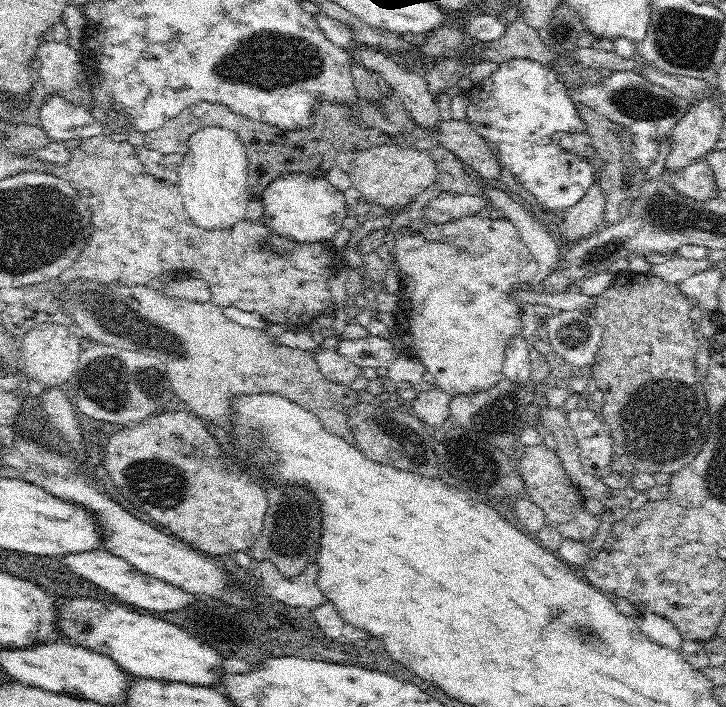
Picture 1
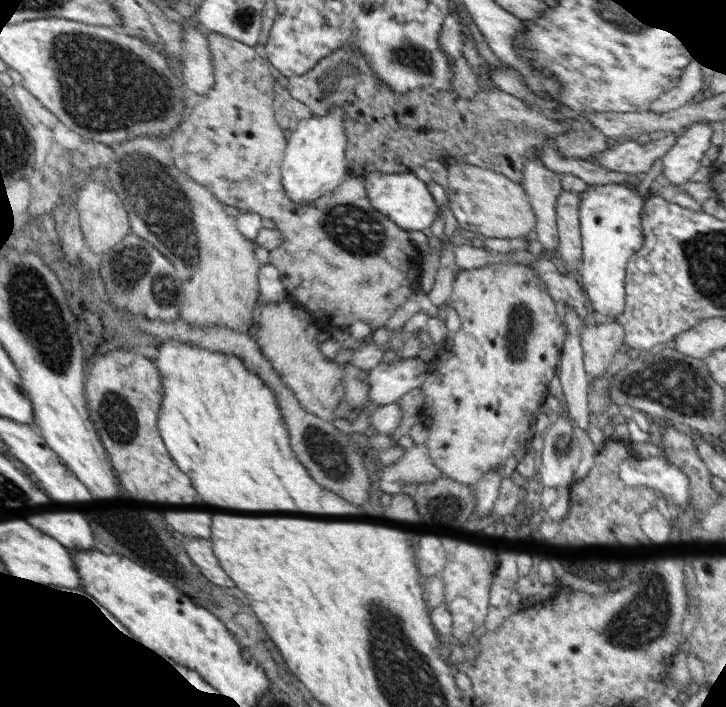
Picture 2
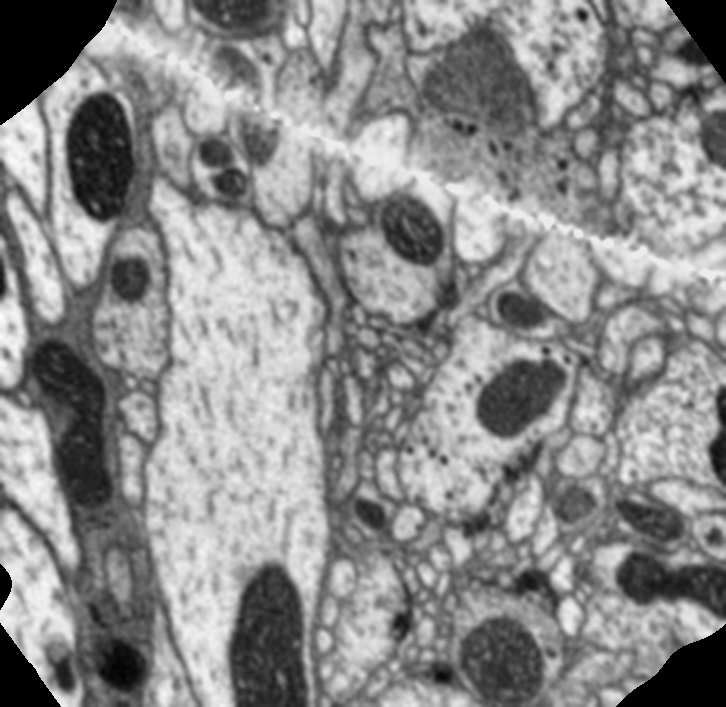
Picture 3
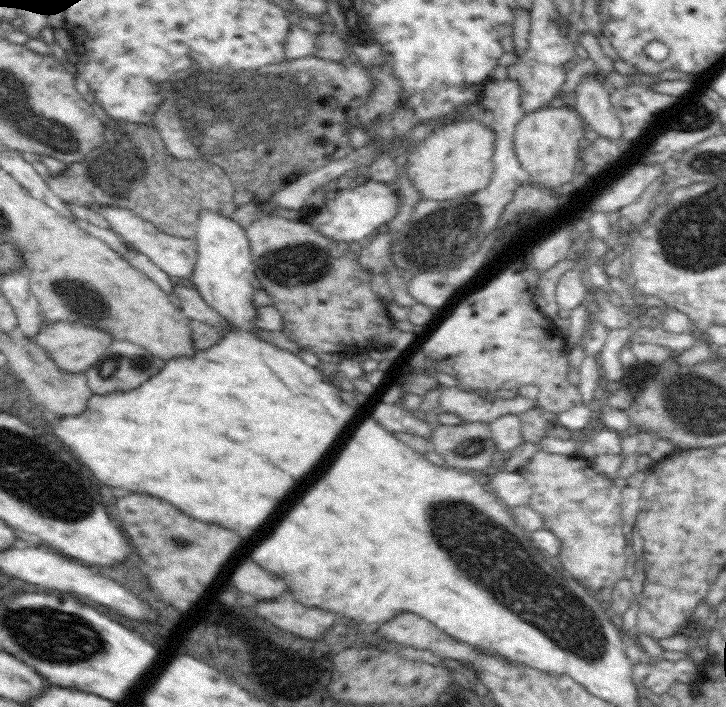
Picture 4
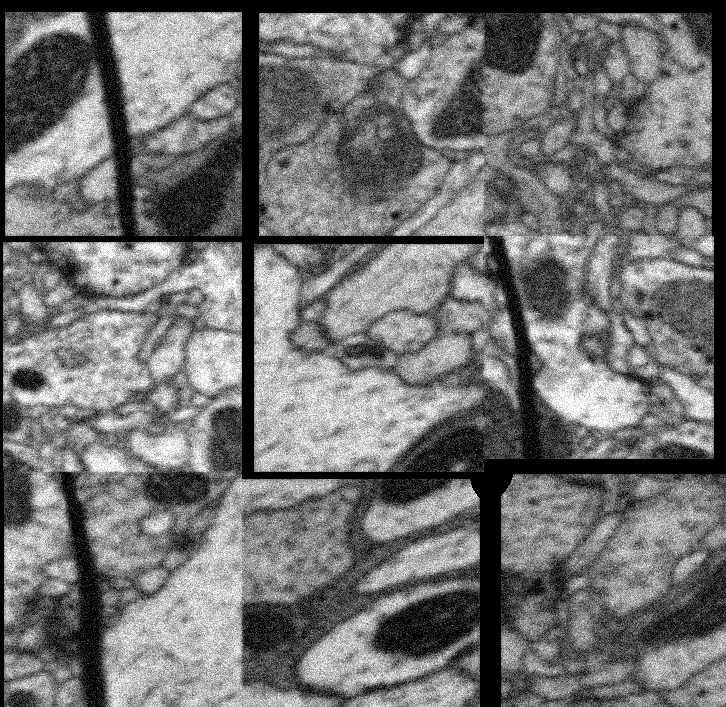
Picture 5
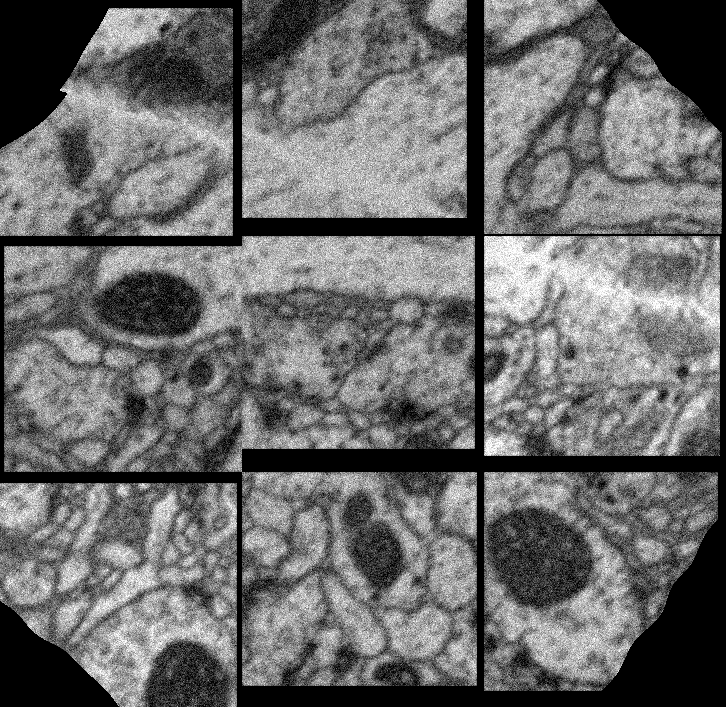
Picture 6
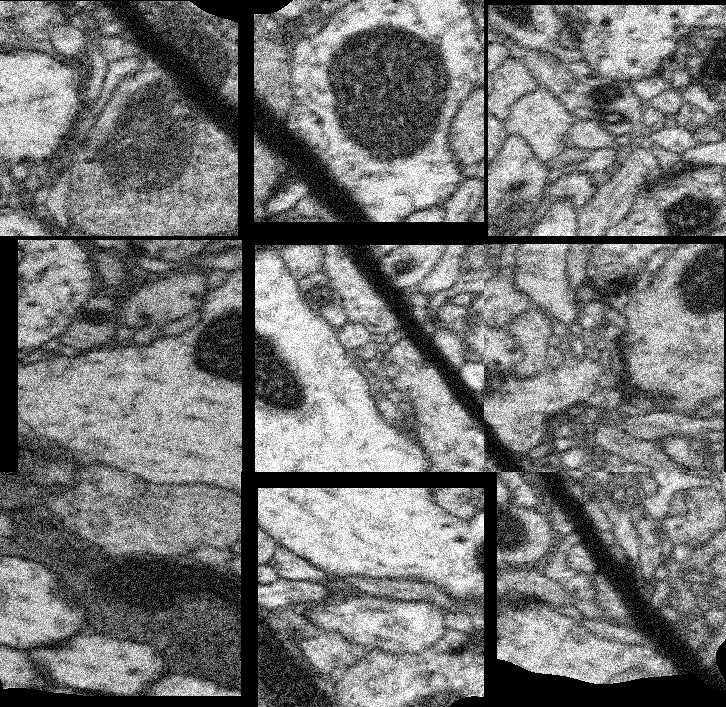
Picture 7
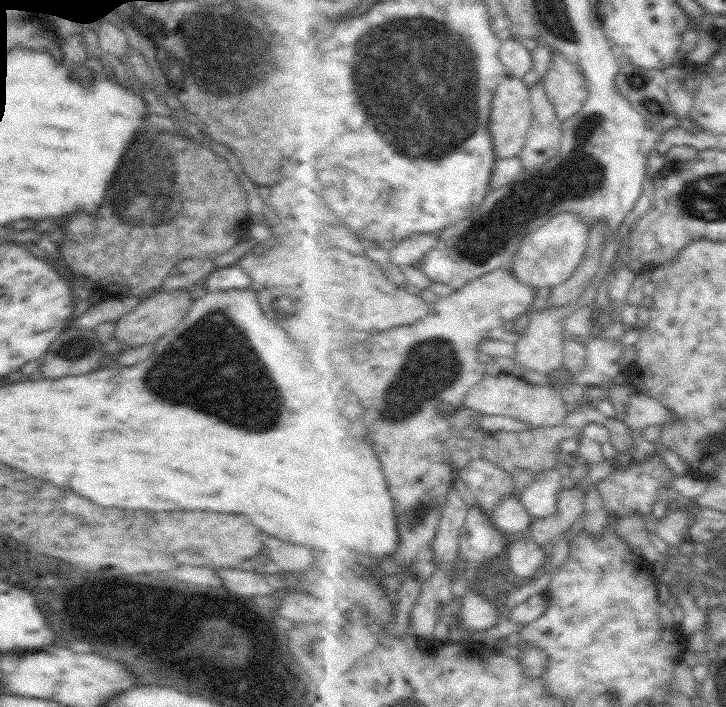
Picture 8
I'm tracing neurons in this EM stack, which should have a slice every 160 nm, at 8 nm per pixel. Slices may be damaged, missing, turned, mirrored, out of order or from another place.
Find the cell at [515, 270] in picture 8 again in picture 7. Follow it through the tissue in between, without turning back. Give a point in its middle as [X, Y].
[541, 273]

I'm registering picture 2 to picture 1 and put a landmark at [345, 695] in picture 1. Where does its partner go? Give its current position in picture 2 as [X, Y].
[205, 629]

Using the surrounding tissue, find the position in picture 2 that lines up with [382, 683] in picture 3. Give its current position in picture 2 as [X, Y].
[505, 633]

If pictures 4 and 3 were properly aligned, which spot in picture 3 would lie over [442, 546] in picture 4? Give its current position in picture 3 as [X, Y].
[250, 564]

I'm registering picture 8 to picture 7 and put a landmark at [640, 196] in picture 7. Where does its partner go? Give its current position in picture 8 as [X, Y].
[655, 178]

